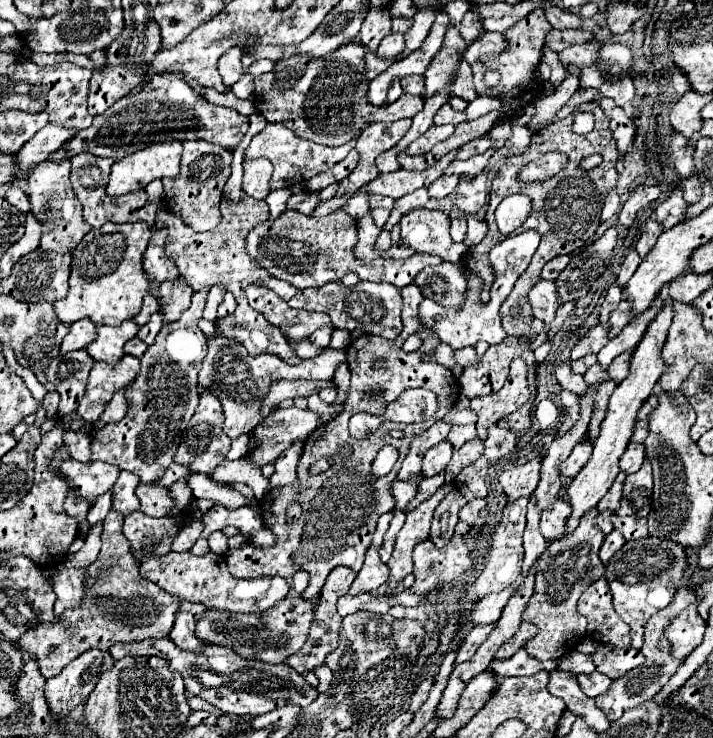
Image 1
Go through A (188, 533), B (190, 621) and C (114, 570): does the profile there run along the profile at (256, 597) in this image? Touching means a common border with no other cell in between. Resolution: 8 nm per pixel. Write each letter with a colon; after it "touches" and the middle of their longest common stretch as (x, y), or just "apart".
A: touches (179, 551)
B: touches (195, 602)
C: touches (157, 584)

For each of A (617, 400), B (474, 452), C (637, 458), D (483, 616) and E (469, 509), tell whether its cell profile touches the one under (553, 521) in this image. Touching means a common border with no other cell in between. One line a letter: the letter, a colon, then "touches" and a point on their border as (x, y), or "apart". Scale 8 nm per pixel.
A: touches (569, 515)
B: apart
C: apart
D: apart
E: apart

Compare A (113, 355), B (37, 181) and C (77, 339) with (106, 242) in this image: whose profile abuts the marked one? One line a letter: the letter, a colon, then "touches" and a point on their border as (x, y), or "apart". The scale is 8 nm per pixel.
A: touches (115, 325)
B: touches (81, 241)
C: touches (83, 318)

